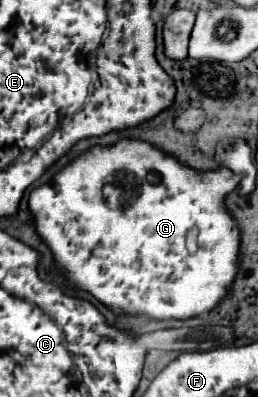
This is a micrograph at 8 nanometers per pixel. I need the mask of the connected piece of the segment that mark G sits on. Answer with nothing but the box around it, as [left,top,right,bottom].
[29,139,239,319]

